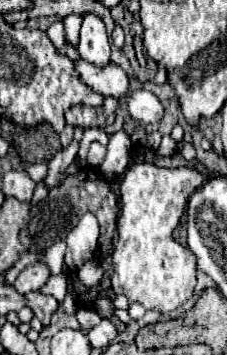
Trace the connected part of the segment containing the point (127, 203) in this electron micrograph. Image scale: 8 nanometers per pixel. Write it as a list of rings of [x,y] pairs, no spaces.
[[[134,164],[128,168],[120,186],[120,218],[118,218],[118,242],[112,252],[112,288],[116,294],[124,294],[130,302],[140,302],[146,310],[158,310],[162,314],[182,306],[196,286],[196,258],[194,254],[172,238],[172,230],[178,226],[186,202],[194,190],[202,186],[204,178],[192,168],[158,168],[154,164]]]

